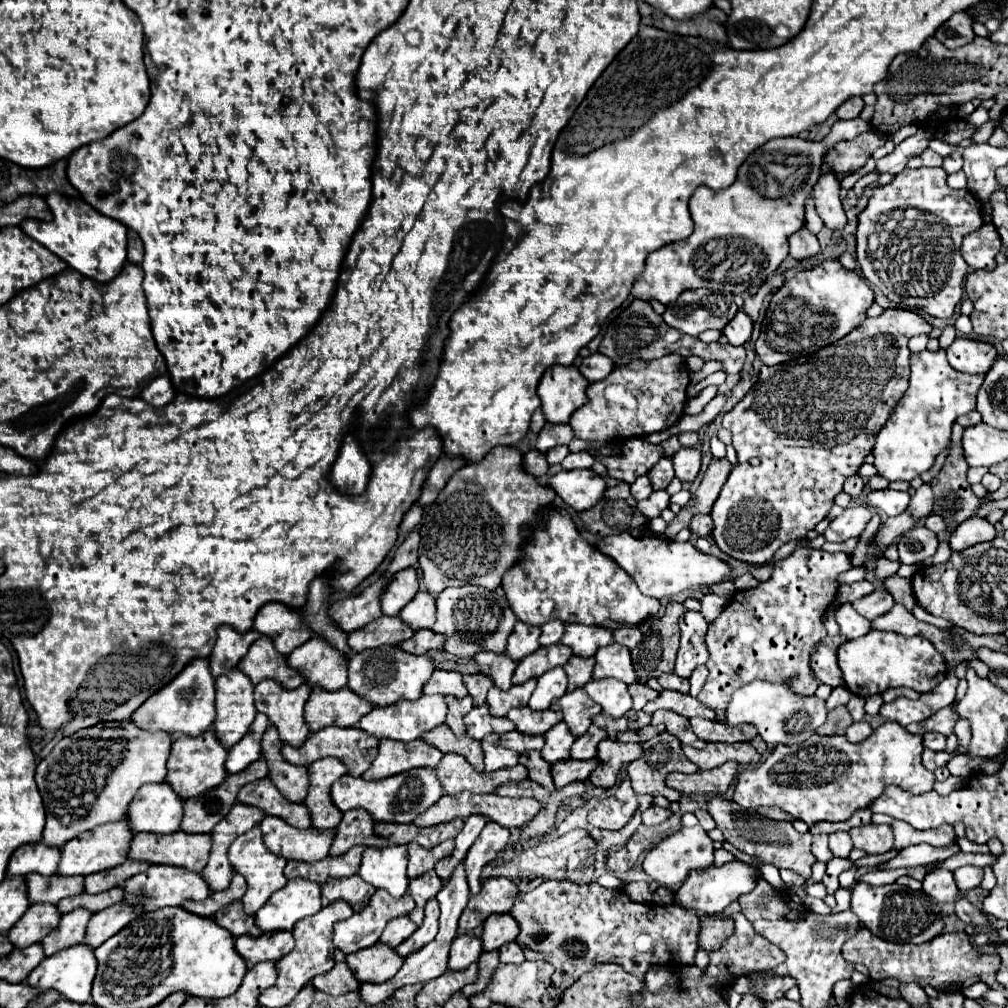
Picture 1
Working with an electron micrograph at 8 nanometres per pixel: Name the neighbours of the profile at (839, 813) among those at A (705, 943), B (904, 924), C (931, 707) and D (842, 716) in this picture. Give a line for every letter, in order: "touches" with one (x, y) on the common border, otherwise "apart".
A: apart
B: apart
C: touches (897, 722)
D: touches (830, 735)

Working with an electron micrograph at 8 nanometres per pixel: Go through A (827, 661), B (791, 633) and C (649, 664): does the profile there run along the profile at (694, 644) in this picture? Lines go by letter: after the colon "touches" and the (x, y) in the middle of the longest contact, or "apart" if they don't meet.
A: apart
B: touches (707, 649)
C: touches (677, 650)

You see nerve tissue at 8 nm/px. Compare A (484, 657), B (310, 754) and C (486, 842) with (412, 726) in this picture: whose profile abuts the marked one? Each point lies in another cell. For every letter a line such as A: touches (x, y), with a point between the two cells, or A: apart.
A: apart
B: touches (368, 732)
C: apart

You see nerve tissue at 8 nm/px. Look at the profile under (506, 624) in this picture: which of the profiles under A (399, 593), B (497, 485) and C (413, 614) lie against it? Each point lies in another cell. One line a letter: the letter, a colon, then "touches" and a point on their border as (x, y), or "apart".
A: apart
B: touches (464, 585)
C: touches (436, 612)

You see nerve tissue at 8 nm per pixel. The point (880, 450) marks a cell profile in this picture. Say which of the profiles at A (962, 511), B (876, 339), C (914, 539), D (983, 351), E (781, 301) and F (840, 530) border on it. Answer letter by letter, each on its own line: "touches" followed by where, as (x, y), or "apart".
A: touches (951, 431)
B: touches (895, 404)
C: apart
D: touches (960, 370)
E: apart
F: apart

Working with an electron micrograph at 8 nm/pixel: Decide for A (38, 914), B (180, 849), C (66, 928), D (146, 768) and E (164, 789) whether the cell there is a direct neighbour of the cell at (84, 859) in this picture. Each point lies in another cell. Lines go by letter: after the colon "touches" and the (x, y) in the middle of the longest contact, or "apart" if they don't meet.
A: apart
B: touches (130, 846)
C: apart
D: touches (90, 829)
E: touches (130, 825)

